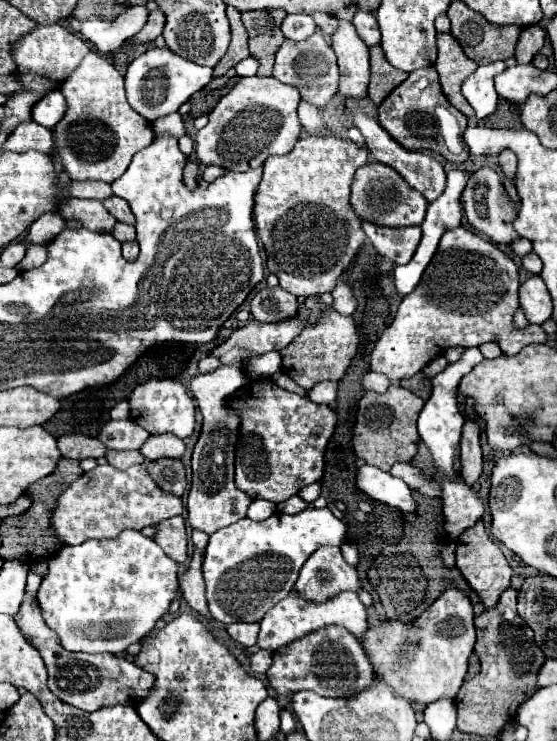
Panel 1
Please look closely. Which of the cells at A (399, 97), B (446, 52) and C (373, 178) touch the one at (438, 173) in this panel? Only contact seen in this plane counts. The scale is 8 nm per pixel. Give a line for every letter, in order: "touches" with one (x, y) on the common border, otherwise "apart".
A: touches (397, 141)
B: apart
C: touches (405, 181)

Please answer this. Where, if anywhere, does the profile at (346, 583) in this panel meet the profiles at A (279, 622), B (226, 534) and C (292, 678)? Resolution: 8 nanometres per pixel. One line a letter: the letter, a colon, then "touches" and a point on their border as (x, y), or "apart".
A: touches (323, 600)
B: touches (307, 560)
C: apart

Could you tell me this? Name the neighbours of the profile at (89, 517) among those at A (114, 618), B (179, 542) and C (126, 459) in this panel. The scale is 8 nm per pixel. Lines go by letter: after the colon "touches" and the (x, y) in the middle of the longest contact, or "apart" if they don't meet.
A: touches (102, 538)
B: touches (168, 517)
C: touches (125, 469)

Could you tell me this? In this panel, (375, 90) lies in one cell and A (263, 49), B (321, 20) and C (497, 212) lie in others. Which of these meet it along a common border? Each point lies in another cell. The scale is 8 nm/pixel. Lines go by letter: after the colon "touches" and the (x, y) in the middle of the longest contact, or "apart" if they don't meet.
A: apart
B: apart
C: apart

